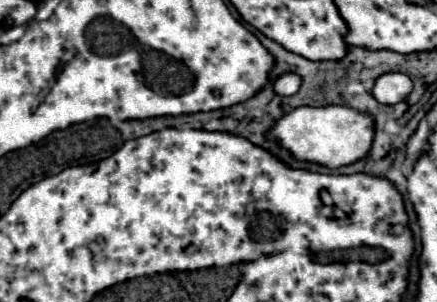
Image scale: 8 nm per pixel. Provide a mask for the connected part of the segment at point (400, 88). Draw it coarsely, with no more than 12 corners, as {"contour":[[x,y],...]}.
{"contour":[[387,73],[375,81],[375,99],[401,103],[413,91],[403,73]]}

